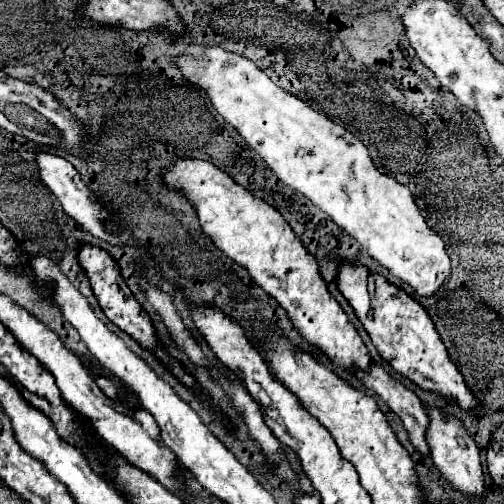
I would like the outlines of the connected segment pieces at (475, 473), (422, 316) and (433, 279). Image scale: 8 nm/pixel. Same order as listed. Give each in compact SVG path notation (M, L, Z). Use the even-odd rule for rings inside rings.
M436 409L426 411L430 417L430 427L426 433L426 441L430 447L430 457L436 465L436 469L462 493L472 493L472 495L482 495L484 493L484 475L480 467L480 451L470 437L470 433L464 429L462 421L456 417L444 417L436 413Z
M342 261L338 265L338 289L352 305L356 317L364 325L366 333L370 335L382 359L386 359L400 375L408 377L418 387L440 393L452 399L462 409L468 411L474 409L478 403L472 397L472 391L466 387L458 367L450 361L448 351L440 335L436 333L434 323L426 313L426 309L406 291L388 283L382 275L374 273L372 277L374 277L374 293L368 291L368 271L364 265L352 261Z
M190 45L188 55L176 63L188 81L200 85L208 93L216 111L246 139L246 143L268 163L268 167L282 183L294 191L300 191L316 207L328 213L330 219L348 231L368 251L370 257L380 261L392 275L408 283L420 297L430 297L438 291L438 287L442 287L450 275L450 259L442 239L422 219L410 189L374 167L362 141L358 141L352 133L348 133L342 125L334 123L326 115L310 109L292 93L274 85L272 79L246 57L238 57L220 47Z

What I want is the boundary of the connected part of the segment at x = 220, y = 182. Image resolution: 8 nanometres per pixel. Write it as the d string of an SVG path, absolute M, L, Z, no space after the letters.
M178 159L176 165L164 169L164 185L178 189L188 197L198 211L202 231L230 259L246 267L252 279L288 311L294 327L308 343L316 345L334 363L340 363L350 371L354 371L354 367L368 369L370 355L356 327L326 289L314 257L272 205L254 197L208 161Z

